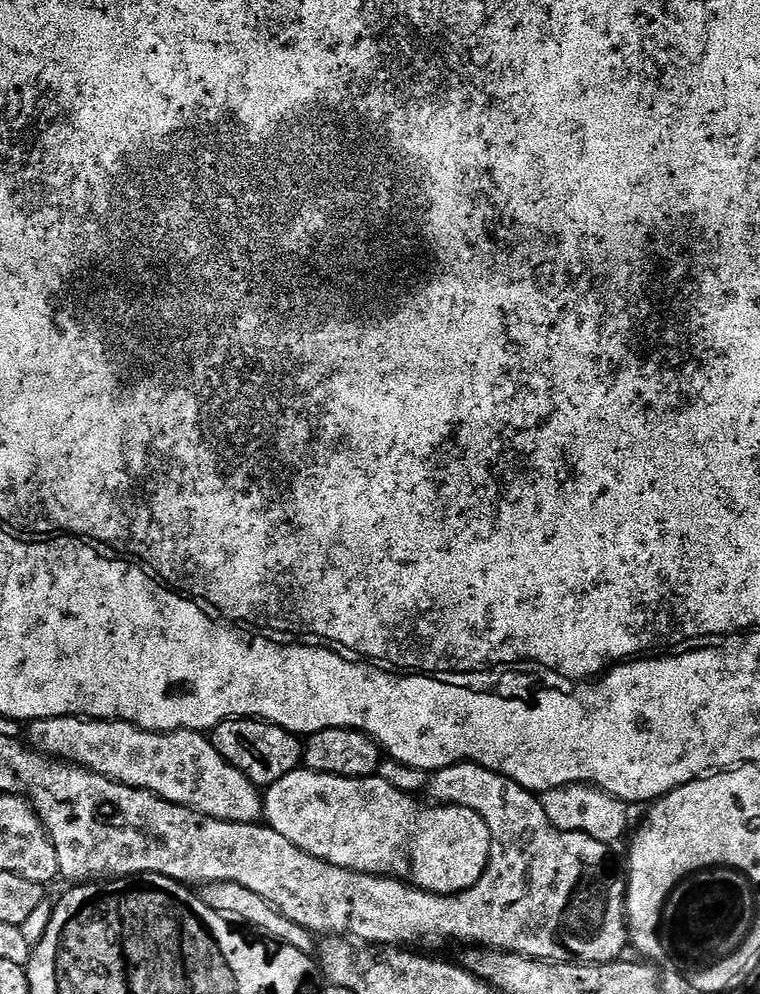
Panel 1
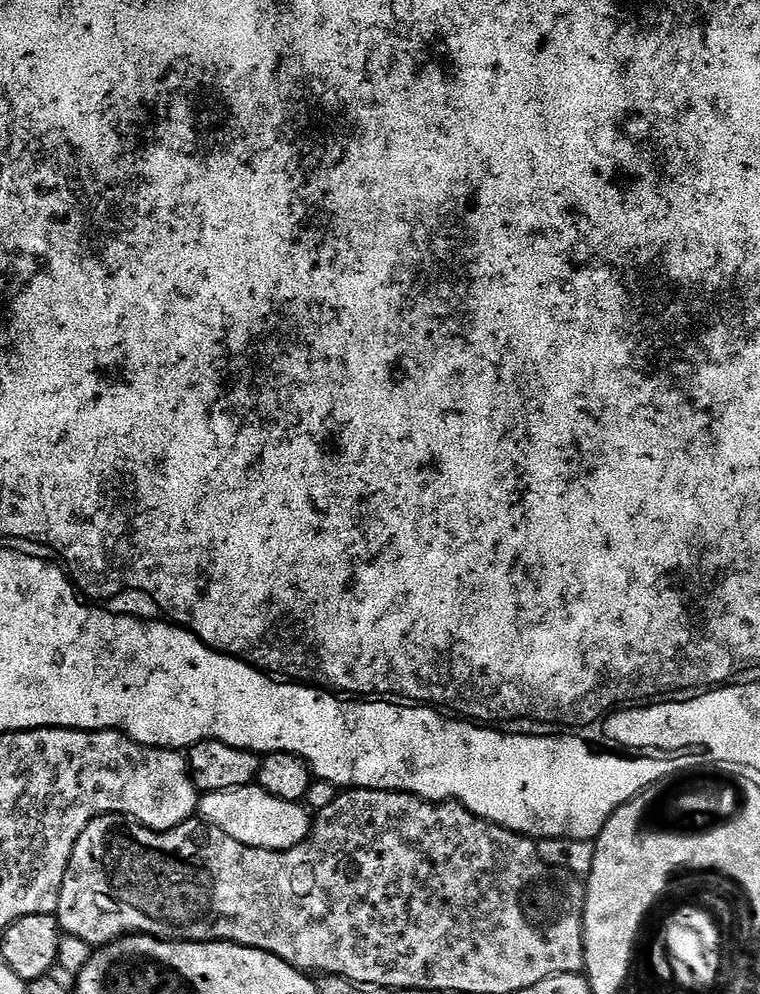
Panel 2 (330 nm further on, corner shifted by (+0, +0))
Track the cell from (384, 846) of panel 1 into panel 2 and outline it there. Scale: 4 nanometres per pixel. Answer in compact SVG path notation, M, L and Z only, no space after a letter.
M258 786L206 792L198 800L198 816L206 824L218 826L230 838L246 846L281 852L298 846L312 830L313 817L303 803L274 798Z

